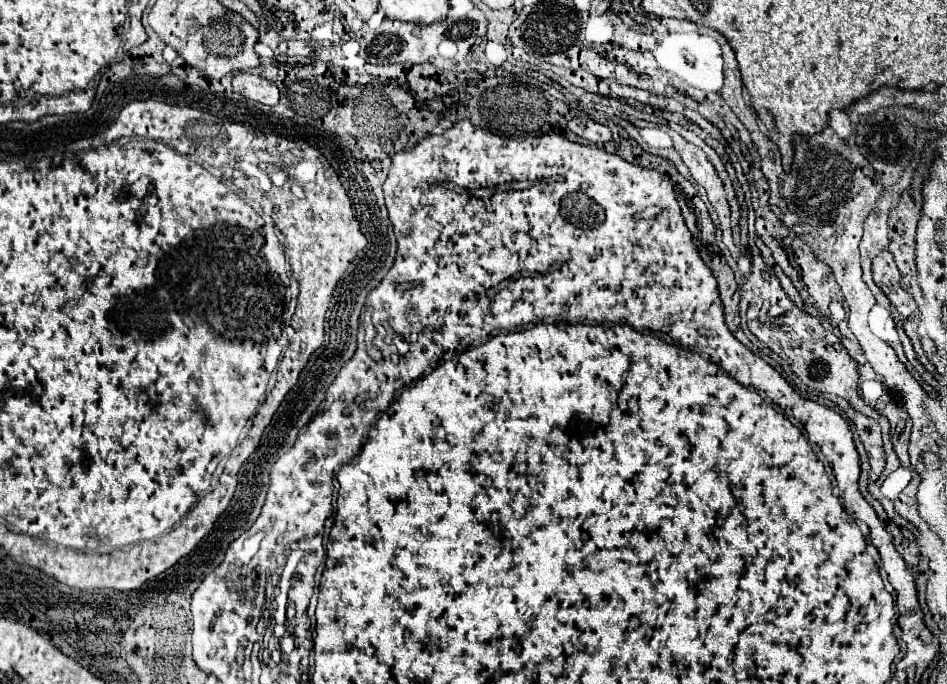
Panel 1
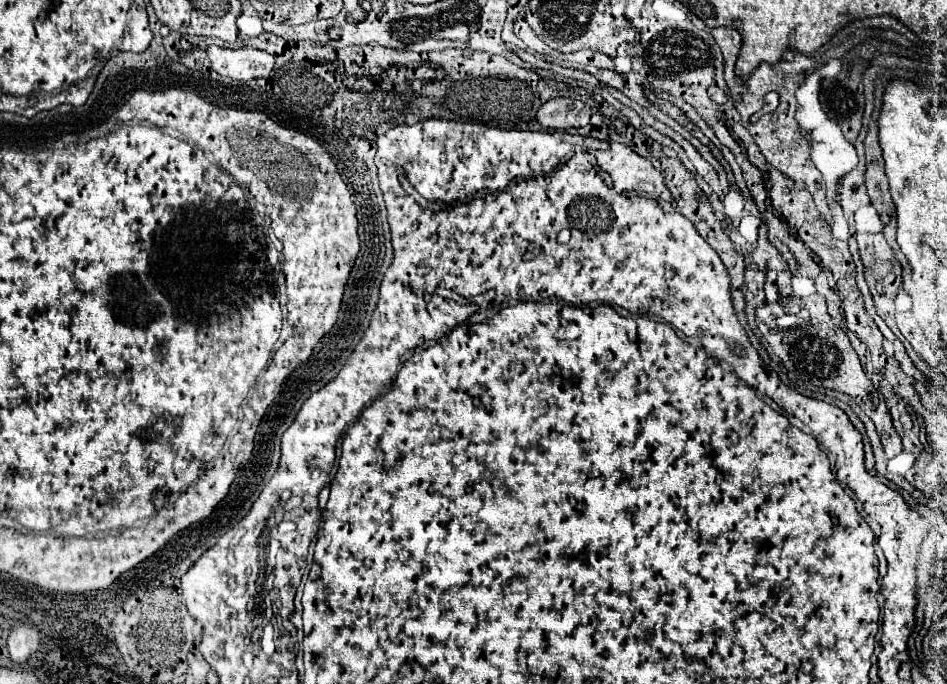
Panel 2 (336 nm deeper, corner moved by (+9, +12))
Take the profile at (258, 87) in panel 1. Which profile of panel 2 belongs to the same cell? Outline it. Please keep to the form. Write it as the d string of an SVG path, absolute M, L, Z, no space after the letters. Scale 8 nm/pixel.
M209 45L207 55L211 61L211 67L219 75L239 79L239 81L269 77L273 63L275 63L273 55L269 55L267 51L253 49L253 47L227 49L227 47Z

